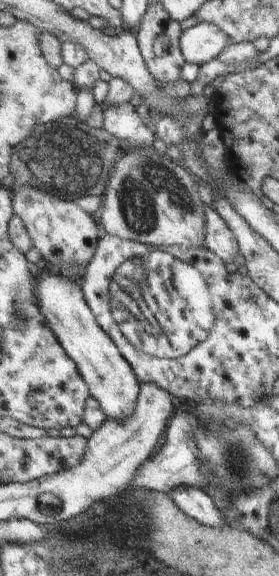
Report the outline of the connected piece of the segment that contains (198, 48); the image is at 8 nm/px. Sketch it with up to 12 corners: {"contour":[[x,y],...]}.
{"contour":[[215,25],[181,30],[179,49],[195,65],[215,59],[231,41]]}

